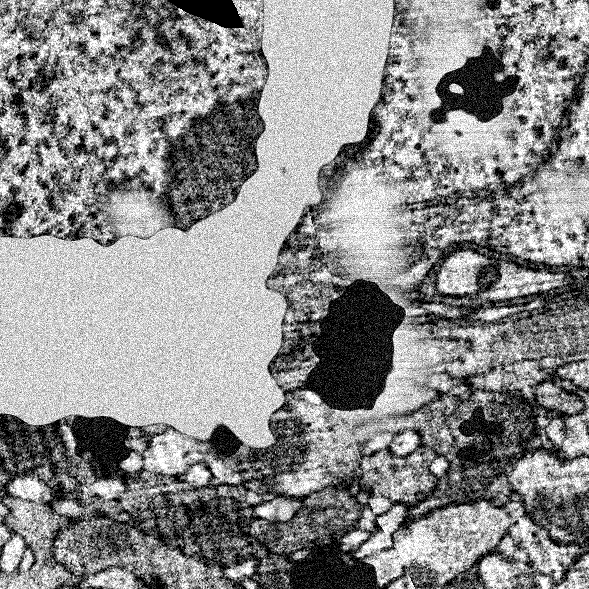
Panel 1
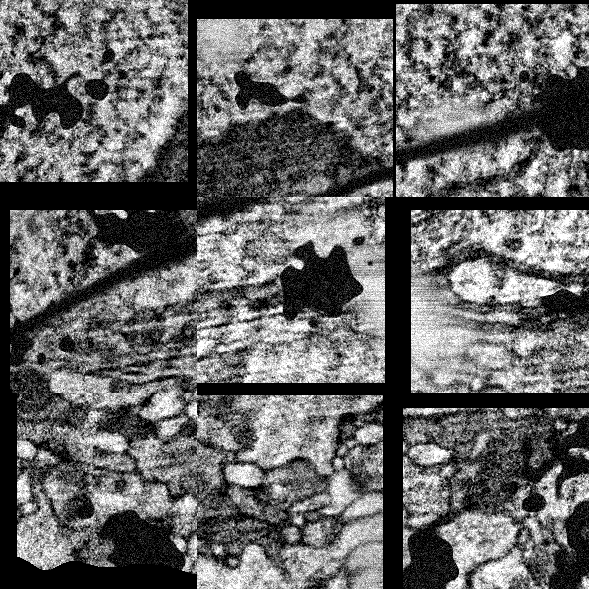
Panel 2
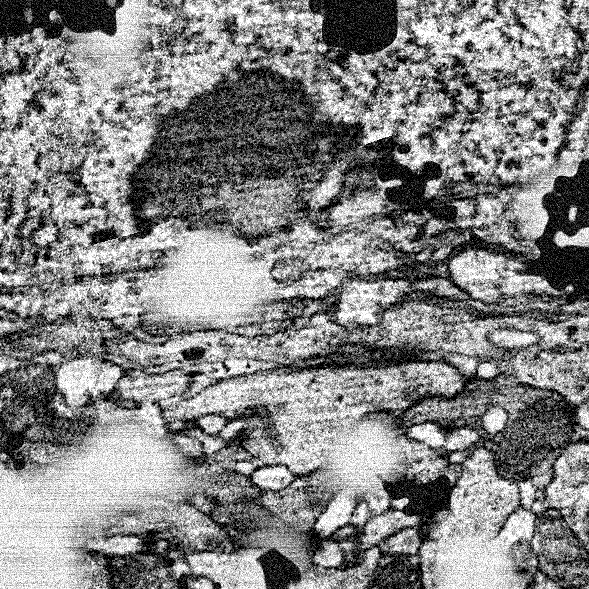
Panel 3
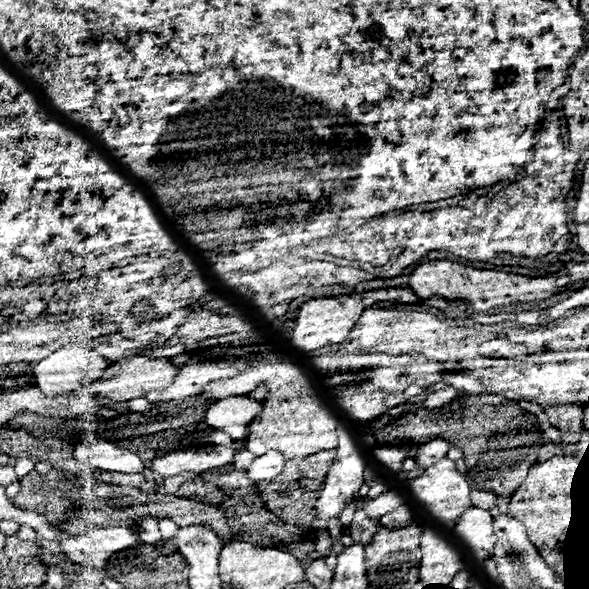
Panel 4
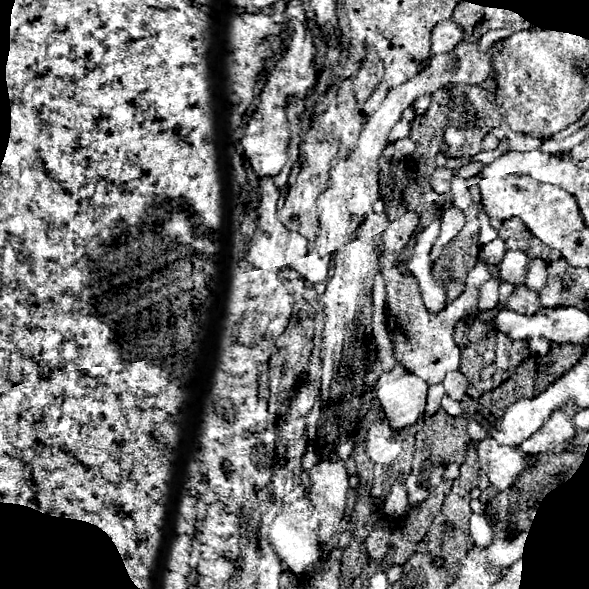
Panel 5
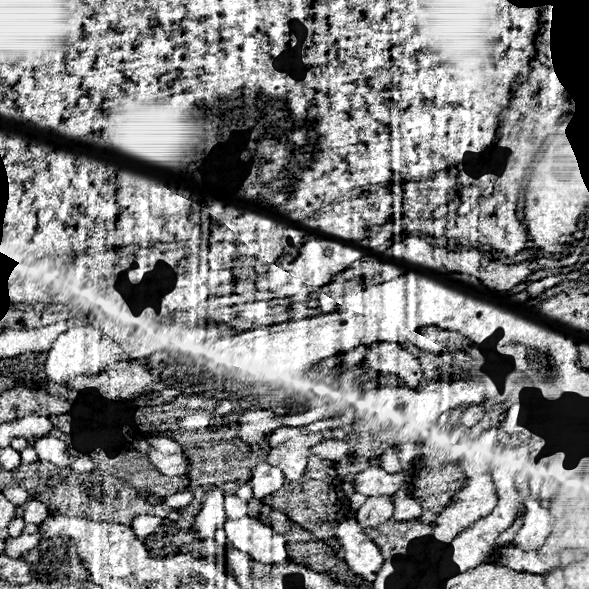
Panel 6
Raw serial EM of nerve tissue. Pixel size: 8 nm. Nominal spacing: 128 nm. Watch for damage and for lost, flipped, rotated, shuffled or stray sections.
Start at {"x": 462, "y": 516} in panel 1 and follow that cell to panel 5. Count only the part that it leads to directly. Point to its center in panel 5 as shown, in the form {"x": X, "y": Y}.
{"x": 551, "y": 213}

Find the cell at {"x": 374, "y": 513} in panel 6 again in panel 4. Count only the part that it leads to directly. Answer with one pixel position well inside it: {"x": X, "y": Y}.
{"x": 363, "y": 529}

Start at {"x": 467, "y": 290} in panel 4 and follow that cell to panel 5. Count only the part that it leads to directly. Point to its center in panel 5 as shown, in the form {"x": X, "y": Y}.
{"x": 265, "y": 142}

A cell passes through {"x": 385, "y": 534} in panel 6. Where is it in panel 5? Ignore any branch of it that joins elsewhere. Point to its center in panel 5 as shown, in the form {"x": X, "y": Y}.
{"x": 568, "y": 285}

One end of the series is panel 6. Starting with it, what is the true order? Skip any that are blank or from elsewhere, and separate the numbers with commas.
6, 5, 4, 3, 2, 1

